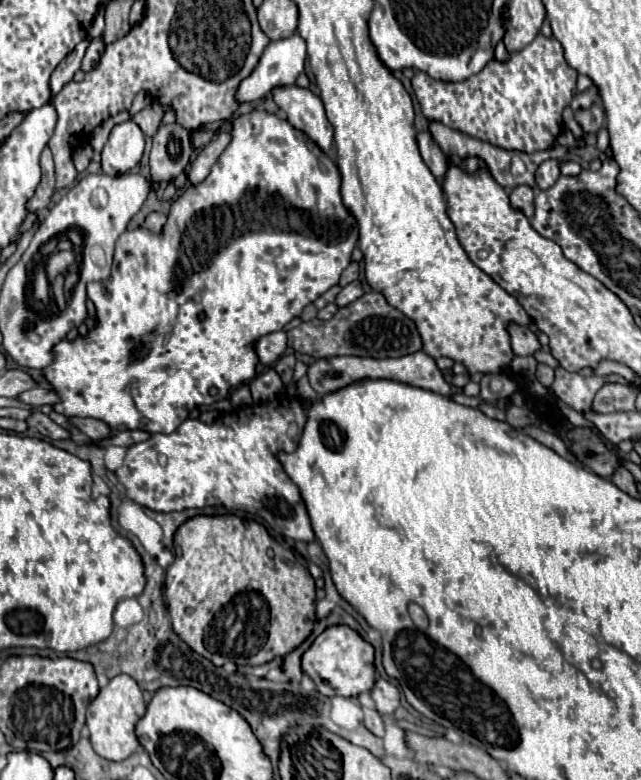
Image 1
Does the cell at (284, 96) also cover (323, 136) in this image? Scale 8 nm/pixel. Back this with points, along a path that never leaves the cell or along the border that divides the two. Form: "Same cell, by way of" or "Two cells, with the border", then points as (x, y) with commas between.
Same cell, by way of (292, 91), (309, 99), (320, 122)

